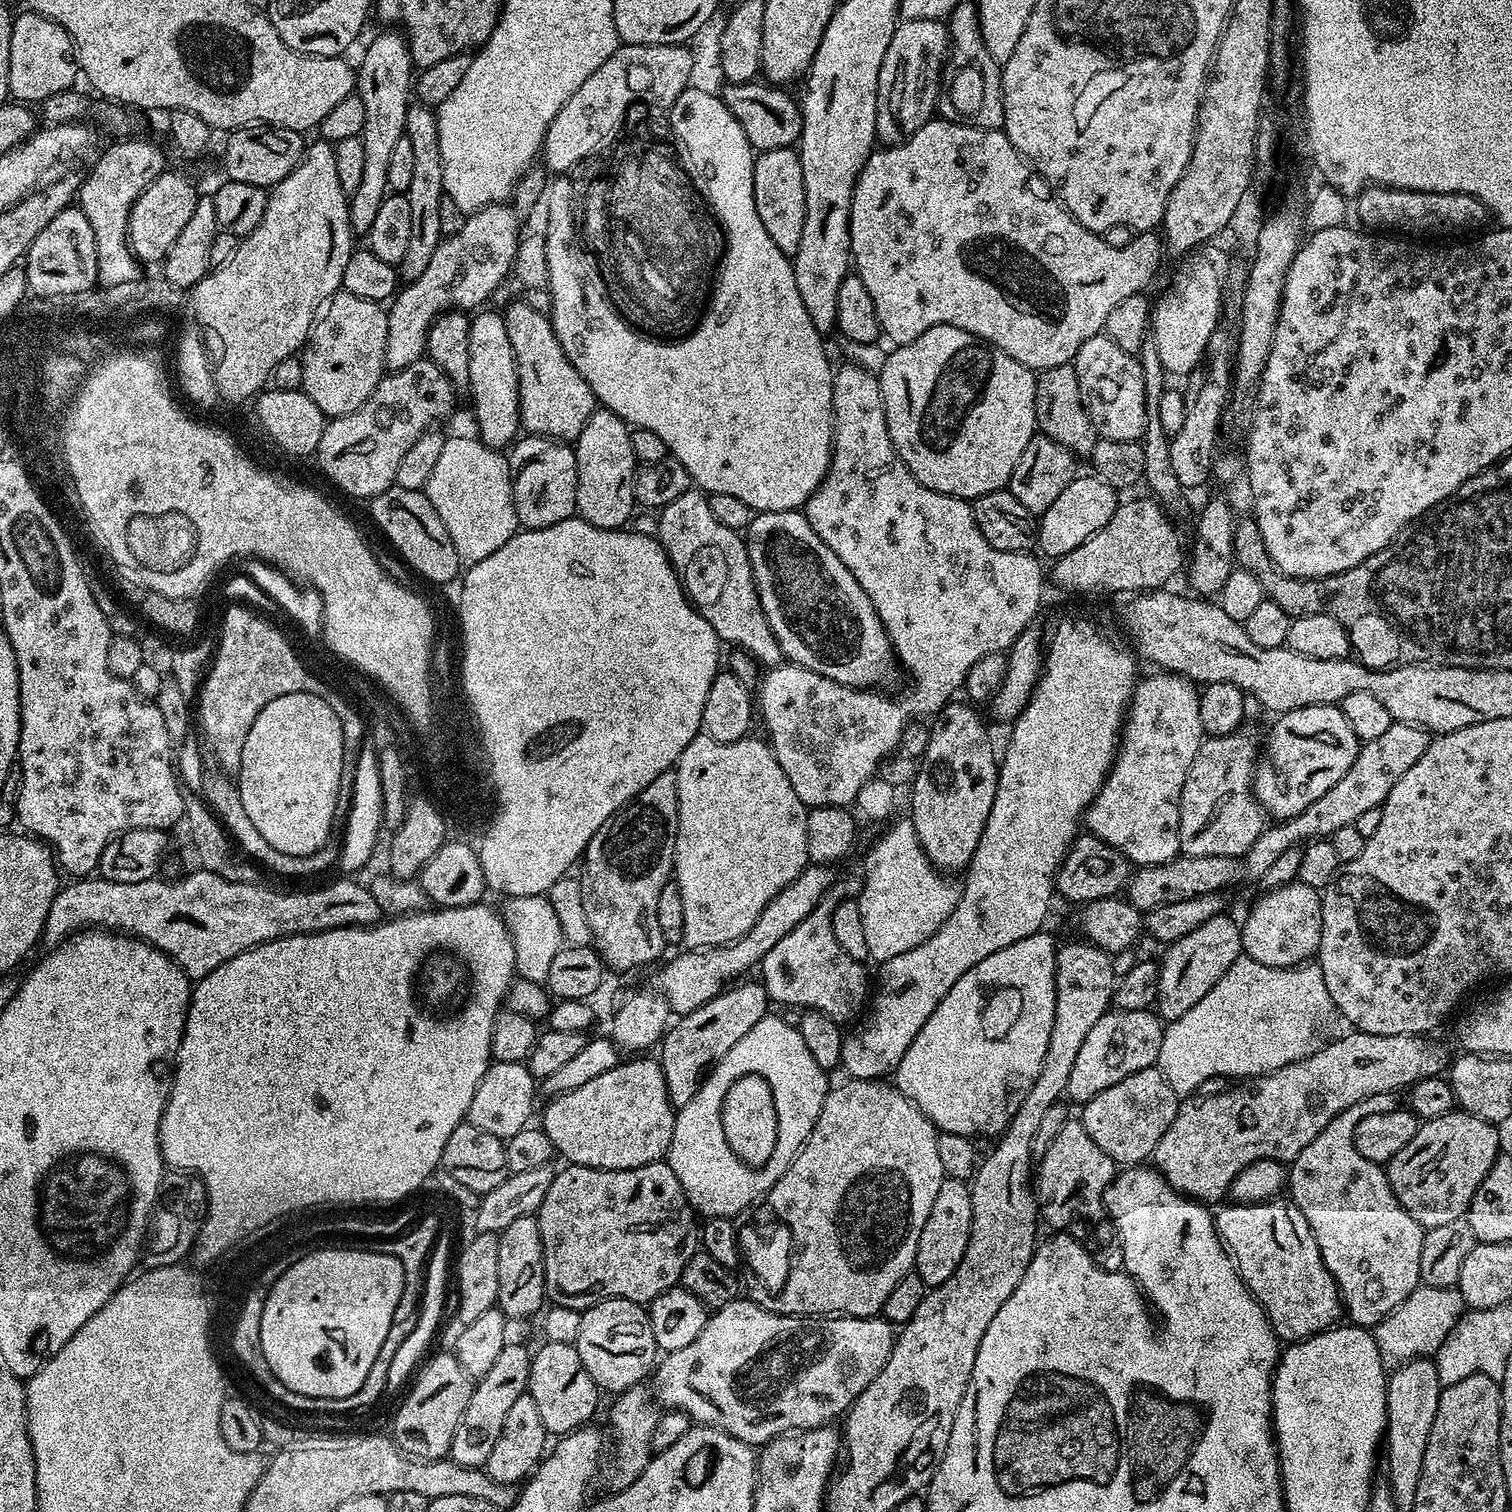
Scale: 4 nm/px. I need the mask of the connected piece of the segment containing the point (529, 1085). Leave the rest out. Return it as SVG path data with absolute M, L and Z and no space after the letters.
M501 1060L489 1063L486 1074L482 1074L482 1082L478 1082L478 1090L474 1090L474 1098L470 1098L467 1123L507 1142L514 1134L518 1134L518 1130L529 1127L531 1120L528 1119L532 1116L532 1103L536 1096L538 1080L530 1074L527 1063Z

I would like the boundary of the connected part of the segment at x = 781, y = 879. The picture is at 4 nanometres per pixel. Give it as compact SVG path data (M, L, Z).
M697 734L682 750L676 760L676 841L672 855L672 871L674 882L682 894L682 910L684 911L683 943L689 949L703 949L731 944L741 936L745 936L754 926L756 919L762 914L763 908L779 891L790 883L794 883L804 868L810 864L810 841L808 838L808 808L794 794L794 786L790 786L790 778L778 766L778 758L772 753L771 747L763 739L745 738L734 742L718 742L714 738Z

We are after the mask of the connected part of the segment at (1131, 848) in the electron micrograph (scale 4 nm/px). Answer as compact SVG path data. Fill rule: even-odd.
M1164 670L1159 673L1161 676L1148 676L1137 683L1132 691L1132 702L1128 705L1124 727L1120 734L1120 743L1116 759L1112 762L1112 769L1104 778L1104 784L1100 791L1092 799L1092 805L1086 809L1082 820L1086 825L1087 831L1093 836L1097 836L1102 842L1106 842L1112 848L1118 849L1124 857L1136 866L1147 866L1149 864L1165 864L1173 860L1175 856L1181 855L1180 851L1180 795L1182 786L1186 780L1186 774L1194 762L1194 754L1198 754L1201 744L1206 739L1206 733L1202 726L1200 717L1200 692L1193 681L1180 674L1173 674L1171 671Z

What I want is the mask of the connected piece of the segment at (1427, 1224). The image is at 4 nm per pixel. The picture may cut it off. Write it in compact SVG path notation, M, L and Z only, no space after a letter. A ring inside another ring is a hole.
M1463 1110L1447 1112L1445 1116L1423 1121L1417 1127L1410 1142L1406 1142L1406 1146L1402 1146L1402 1150L1398 1150L1398 1154L1394 1154L1386 1165L1388 1184L1410 1218L1414 1218L1414 1222L1427 1230L1434 1226L1446 1226L1446 1222L1454 1222L1467 1213L1468 1203L1474 1198L1482 1178L1492 1169L1492 1164L1501 1151L1496 1128L1493 1121L1471 1116Z

